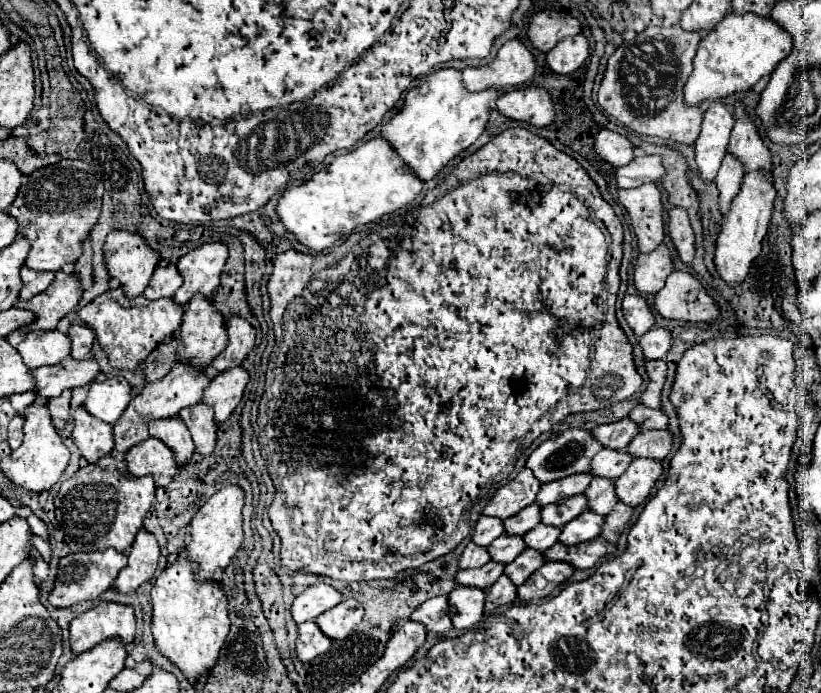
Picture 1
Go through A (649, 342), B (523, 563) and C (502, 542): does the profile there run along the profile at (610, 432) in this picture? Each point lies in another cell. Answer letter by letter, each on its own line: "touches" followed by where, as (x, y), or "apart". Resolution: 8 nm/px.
A: apart
B: apart
C: apart

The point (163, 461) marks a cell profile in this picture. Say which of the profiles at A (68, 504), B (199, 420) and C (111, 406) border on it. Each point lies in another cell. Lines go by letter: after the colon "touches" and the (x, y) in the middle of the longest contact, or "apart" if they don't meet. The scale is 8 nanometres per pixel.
A: touches (138, 476)
B: apart
C: apart

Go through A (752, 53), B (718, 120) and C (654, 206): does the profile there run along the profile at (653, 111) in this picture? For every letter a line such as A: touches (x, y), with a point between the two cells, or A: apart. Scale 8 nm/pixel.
A: touches (689, 75)
B: touches (700, 128)
C: apart

